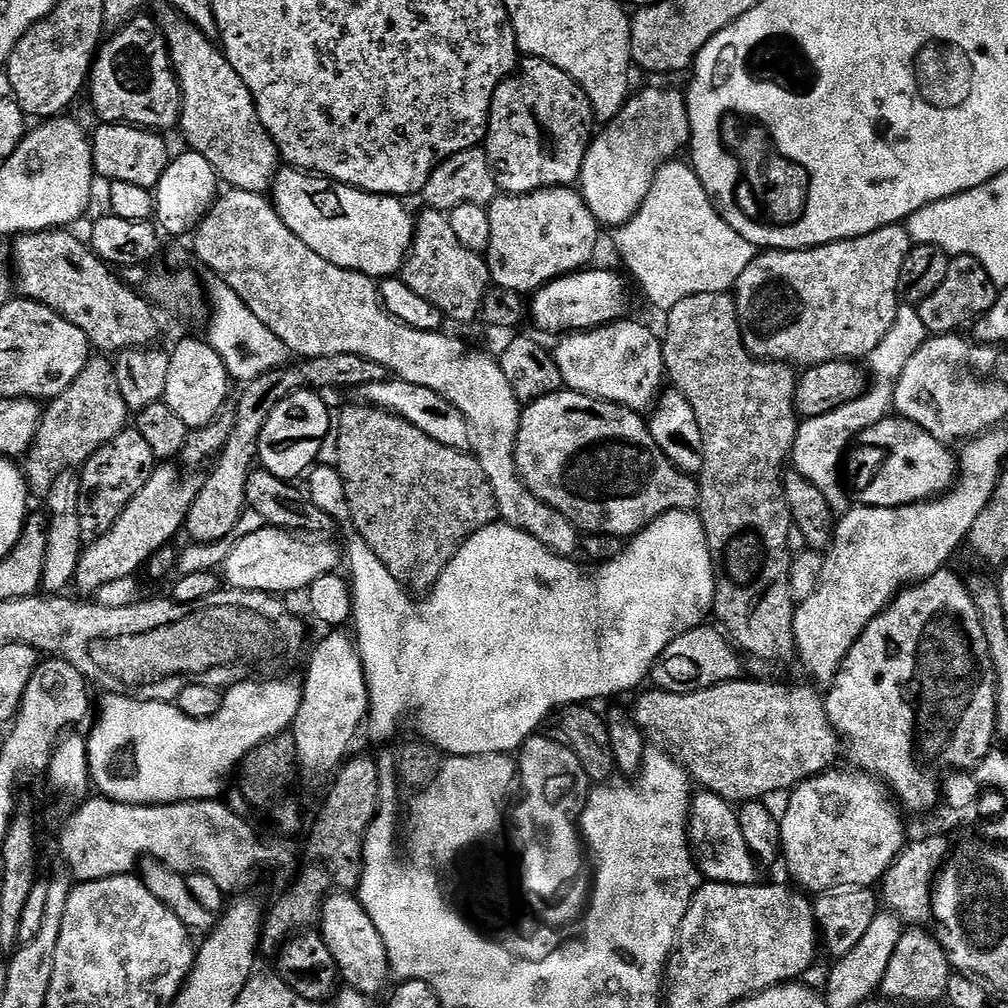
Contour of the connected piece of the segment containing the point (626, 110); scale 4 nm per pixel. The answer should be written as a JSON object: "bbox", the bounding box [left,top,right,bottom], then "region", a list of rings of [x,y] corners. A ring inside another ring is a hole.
{"bbox":[578,88,692,228],"region":[[[648,88],[631,97],[609,124],[591,137],[582,162],[578,191],[601,226],[621,228],[642,206],[656,171],[665,162],[677,159],[680,148],[689,147],[692,135],[688,102],[683,91]]]}

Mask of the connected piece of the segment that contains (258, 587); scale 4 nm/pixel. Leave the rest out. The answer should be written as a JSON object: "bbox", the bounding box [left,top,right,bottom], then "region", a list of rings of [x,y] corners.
{"bbox":[222,526,342,593],"region":[[[267,526],[241,536],[222,566],[223,583],[229,589],[237,588],[243,592],[303,593],[312,585],[314,578],[336,572],[342,564],[341,549],[339,552],[330,541],[320,539],[324,538],[305,538],[294,532],[285,532],[283,528]]]}

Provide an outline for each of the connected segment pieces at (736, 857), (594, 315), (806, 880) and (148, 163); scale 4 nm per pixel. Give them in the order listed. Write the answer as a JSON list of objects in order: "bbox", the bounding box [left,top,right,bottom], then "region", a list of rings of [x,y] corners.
[{"bbox":[688,790,758,884],"region":[[[700,790],[693,795],[692,810],[688,814],[688,843],[705,881],[717,884],[757,883],[758,864],[742,838],[742,826],[738,826],[736,813],[737,809],[718,794]]]},{"bbox":[530,267,628,338],"region":[[[589,267],[587,270],[572,272],[569,276],[559,276],[542,286],[530,296],[530,320],[536,323],[540,332],[549,332],[555,338],[563,337],[573,332],[589,332],[592,328],[604,328],[607,324],[614,324],[623,320],[628,312],[628,288],[624,285],[625,277],[616,272],[607,272],[604,268]]]},{"bbox":[779,770,906,894],"region":[[[829,770],[803,780],[791,789],[784,816],[782,812],[779,817],[783,863],[788,863],[788,872],[797,880],[795,883],[809,893],[827,894],[833,890],[872,888],[879,885],[888,872],[888,867],[899,858],[906,847],[905,817],[890,799],[889,789],[875,775],[863,770],[836,771]]]},{"bbox":[91,123,170,189],"region":[[[101,123],[100,129],[91,133],[92,166],[97,177],[105,176],[105,181],[131,182],[133,186],[155,189],[162,178],[170,159],[170,151],[164,145],[163,135],[131,124]]]}]

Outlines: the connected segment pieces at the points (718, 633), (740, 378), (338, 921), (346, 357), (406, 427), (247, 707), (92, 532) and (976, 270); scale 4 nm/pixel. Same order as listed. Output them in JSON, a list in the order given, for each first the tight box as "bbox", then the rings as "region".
[{"bbox":[650,626,745,694],"region":[[[701,626],[674,638],[654,662],[650,680],[659,691],[690,694],[706,690],[715,684],[725,684],[745,675],[741,653],[730,643],[729,637],[719,627]]]},{"bbox":[662,292,798,660],"region":[[[719,292],[682,298],[678,306],[668,311],[666,320],[668,333],[662,336],[664,371],[670,384],[672,380],[671,387],[690,402],[690,410],[694,410],[694,418],[698,418],[698,430],[702,430],[704,439],[704,465],[698,474],[698,515],[706,530],[714,570],[716,593],[712,612],[714,620],[716,616],[715,623],[735,641],[745,657],[788,660],[792,656],[793,659],[794,601],[788,589],[793,553],[788,552],[786,542],[786,534],[792,527],[792,515],[784,497],[784,473],[798,427],[795,408],[797,373],[787,364],[757,360],[744,349],[736,302],[731,295]]]},{"bbox":[318,892,390,998],"region":[[[333,892],[328,901],[322,906],[318,921],[318,935],[326,942],[326,950],[330,950],[330,958],[334,958],[336,971],[339,979],[344,980],[349,989],[354,992],[361,992],[363,996],[376,998],[376,995],[387,989],[390,984],[390,973],[387,958],[387,948],[383,945],[382,935],[378,932],[378,927],[369,916],[369,909],[361,904],[359,895],[352,892]]]},{"bbox":[183,354,390,544],"region":[[[334,354],[333,356],[317,356],[303,361],[301,368],[285,366],[273,372],[262,374],[258,378],[247,381],[243,385],[244,393],[235,401],[233,429],[226,438],[226,446],[220,451],[211,465],[212,473],[203,477],[198,498],[190,506],[190,514],[186,518],[183,531],[188,532],[188,540],[198,544],[218,542],[222,538],[233,535],[240,515],[246,510],[245,484],[248,473],[253,471],[258,460],[260,435],[268,415],[292,392],[305,390],[324,390],[320,388],[349,388],[355,390],[370,382],[382,382],[389,379],[390,373],[378,362],[370,362],[366,358],[358,358],[358,354]]]},{"bbox":[334,402,498,594],"region":[[[352,402],[349,408],[341,410],[340,416],[338,412],[338,419],[334,424],[334,440],[335,436],[336,461],[334,461],[334,467],[344,480],[346,498],[349,500],[349,510],[351,512],[350,524],[356,527],[355,535],[359,539],[365,540],[372,547],[372,552],[378,554],[382,566],[386,566],[386,570],[390,570],[392,577],[409,593],[427,594],[431,592],[438,582],[442,570],[446,570],[446,566],[454,558],[456,549],[478,530],[482,530],[497,519],[498,513],[494,502],[494,490],[490,490],[490,482],[486,478],[486,474],[482,474],[479,462],[476,461],[475,456],[467,451],[459,448],[447,448],[438,442],[434,442],[429,436],[422,434],[422,430],[410,426],[410,422],[406,422],[401,416],[393,416],[391,412],[384,412],[381,408],[365,406],[360,402]]]},{"bbox":[86,678,302,804],"region":[[[264,678],[245,680],[243,684],[233,684],[223,693],[220,708],[213,716],[197,718],[182,714],[175,703],[163,700],[135,700],[129,696],[114,696],[111,694],[101,695],[100,717],[92,728],[92,733],[86,736],[88,748],[88,774],[95,791],[114,802],[123,804],[180,804],[183,800],[215,800],[225,791],[224,779],[237,771],[238,765],[253,748],[257,748],[263,740],[269,740],[275,736],[287,733],[291,729],[294,718],[298,714],[298,706],[302,702],[302,687],[292,680],[285,678]]]},{"bbox":[78,427,157,545],"region":[[[125,427],[102,450],[98,450],[82,466],[78,476],[80,486],[80,502],[78,505],[78,526],[80,538],[85,545],[93,544],[102,534],[114,526],[114,522],[122,514],[122,510],[146,486],[150,474],[157,466],[154,450],[146,443],[146,438],[136,432],[135,427]]]},{"bbox":[919,256,998,336],"region":[[[953,256],[949,259],[946,278],[942,278],[942,286],[930,294],[919,304],[922,326],[932,336],[950,336],[959,333],[960,328],[975,325],[977,320],[989,312],[998,295],[998,286],[986,274],[986,266],[978,262],[978,258],[969,256]]]}]

